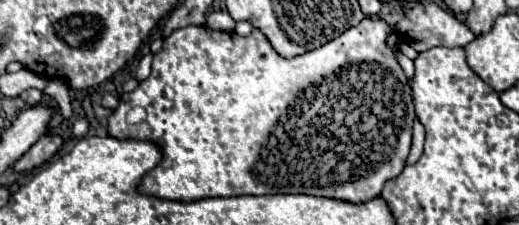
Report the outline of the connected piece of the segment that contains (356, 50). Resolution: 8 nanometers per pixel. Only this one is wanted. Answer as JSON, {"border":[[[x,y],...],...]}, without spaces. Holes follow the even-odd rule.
{"border":[[[366,17],[356,27],[350,27],[340,37],[324,43],[322,47],[286,59],[276,53],[276,49],[260,29],[254,29],[248,37],[240,37],[234,31],[216,31],[206,25],[184,27],[164,39],[162,51],[154,55],[150,77],[142,81],[132,93],[124,93],[120,97],[120,105],[108,119],[108,133],[116,139],[146,139],[162,149],[162,163],[146,173],[140,183],[140,193],[144,195],[166,197],[172,201],[196,201],[204,197],[232,195],[270,195],[272,187],[268,187],[268,183],[264,183],[264,179],[256,175],[256,159],[260,159],[260,151],[264,151],[264,143],[268,143],[272,127],[280,123],[280,115],[284,115],[284,111],[292,107],[292,99],[296,99],[296,95],[300,95],[300,91],[304,91],[308,83],[316,83],[316,79],[332,75],[336,67],[352,67],[352,63],[380,63],[380,67],[388,67],[388,71],[392,71],[392,75],[400,79],[400,87],[404,87],[404,99],[400,99],[400,103],[404,103],[404,123],[400,123],[400,131],[396,131],[396,151],[392,151],[392,155],[388,155],[384,163],[376,163],[372,171],[364,171],[360,179],[348,179],[348,183],[328,183],[328,187],[324,187],[324,197],[328,199],[340,199],[354,205],[366,203],[382,193],[386,181],[396,179],[402,173],[404,161],[410,151],[412,125],[416,119],[408,77],[398,65],[394,49],[386,45],[388,31],[390,27],[386,21]],[[138,105],[146,109],[146,119],[130,125],[126,121],[126,113]]]}

